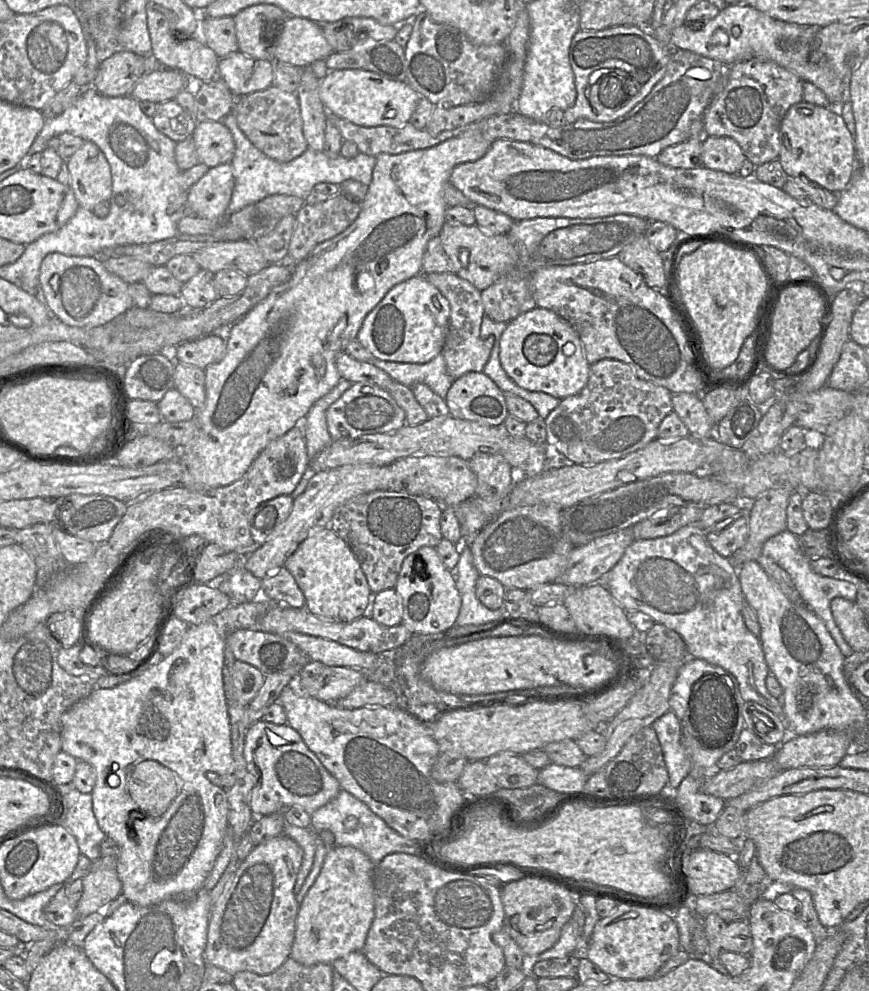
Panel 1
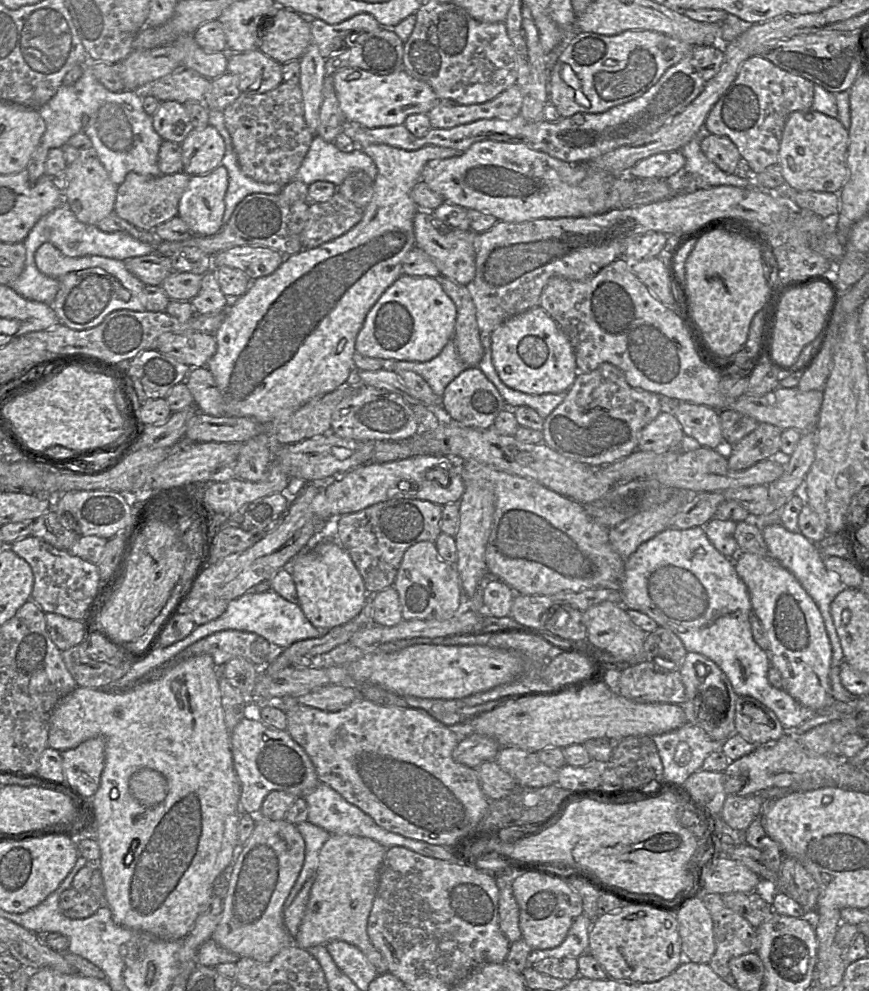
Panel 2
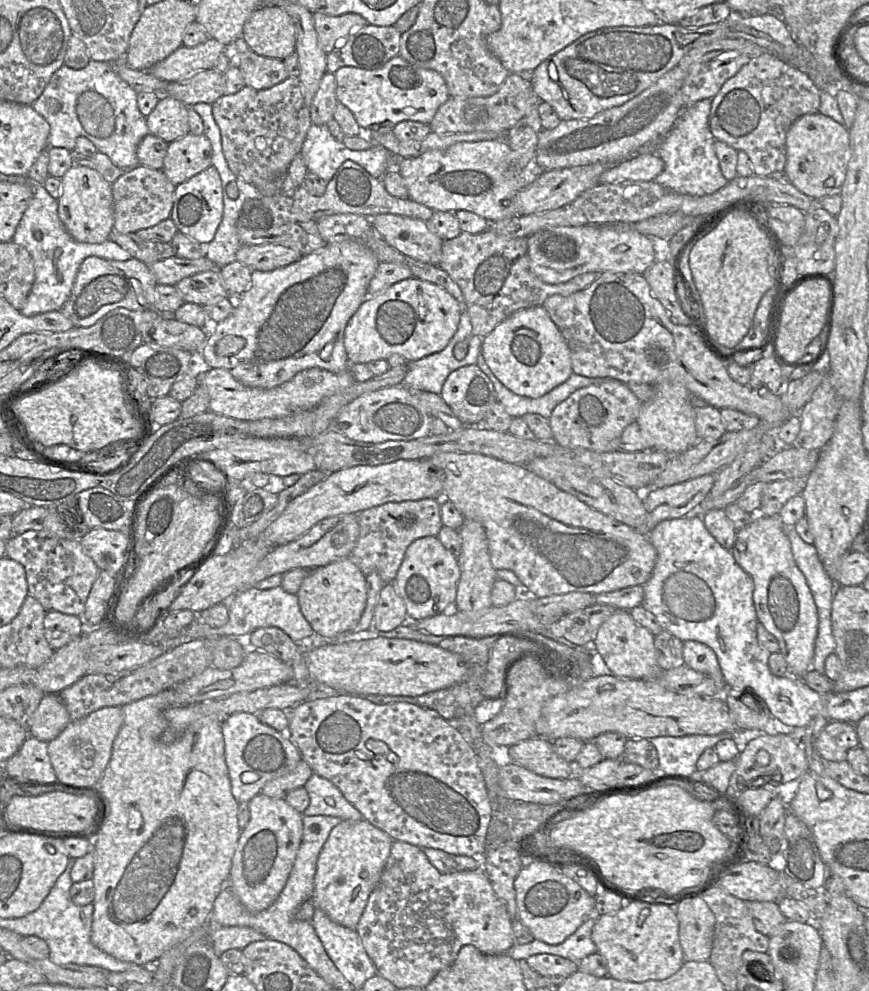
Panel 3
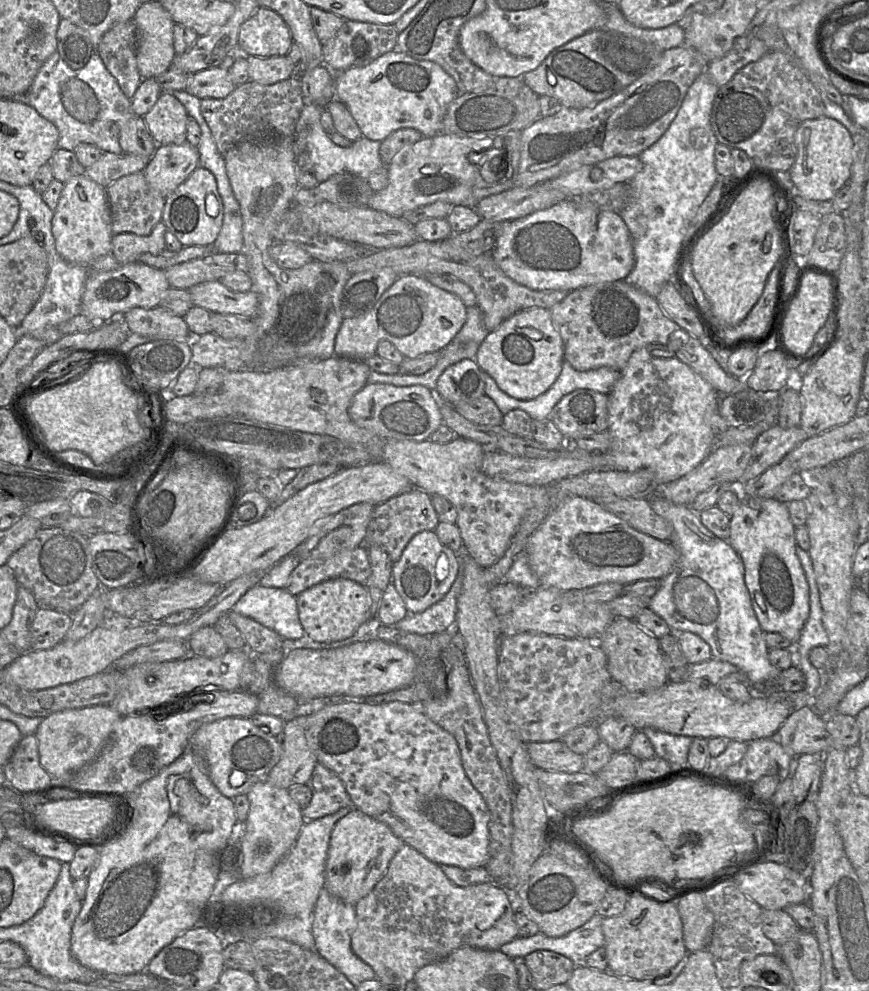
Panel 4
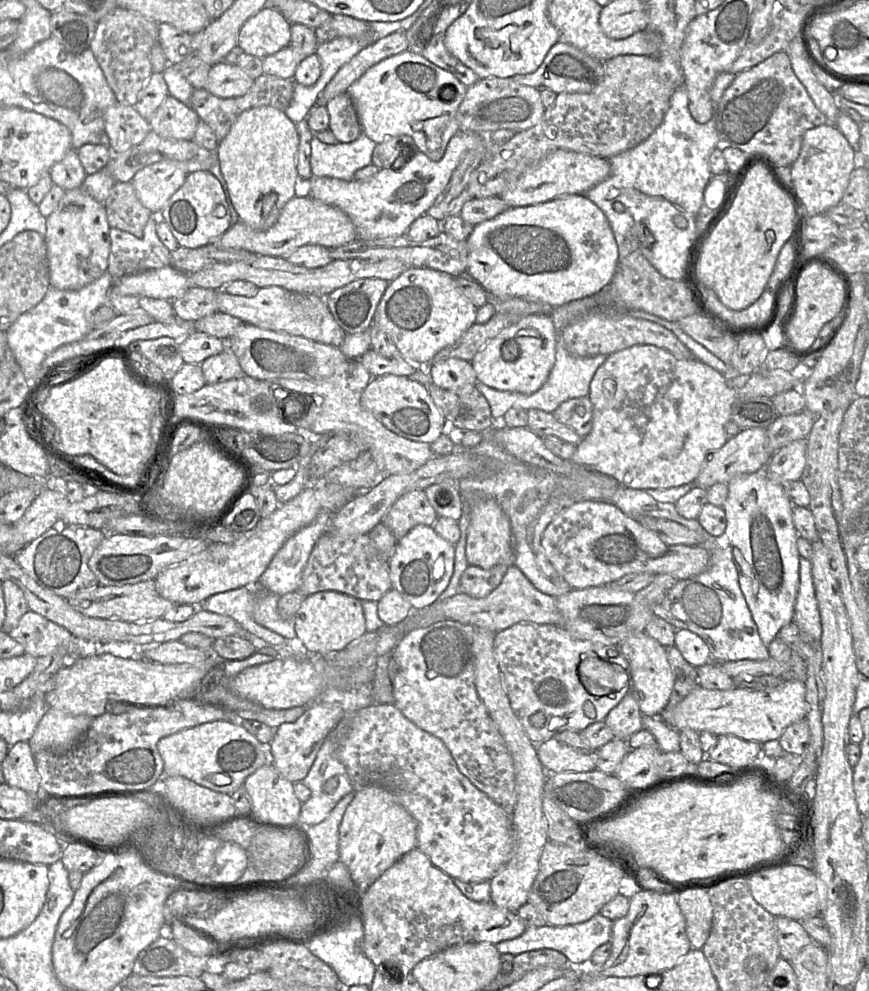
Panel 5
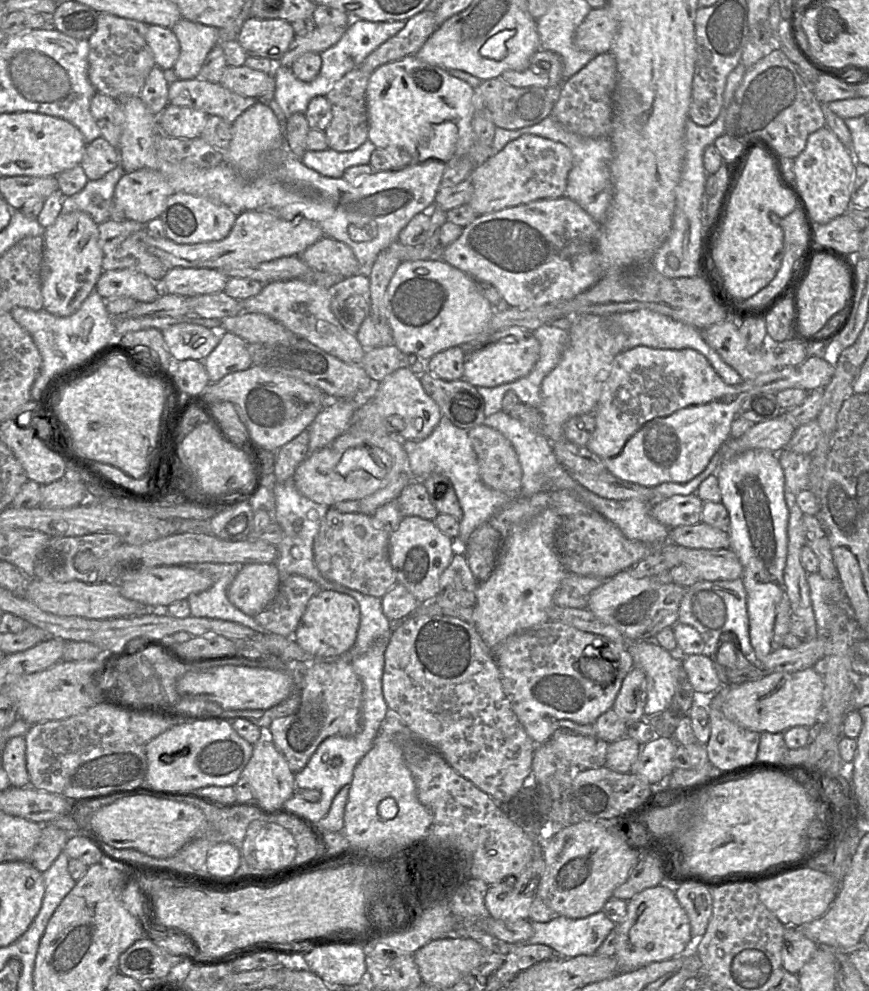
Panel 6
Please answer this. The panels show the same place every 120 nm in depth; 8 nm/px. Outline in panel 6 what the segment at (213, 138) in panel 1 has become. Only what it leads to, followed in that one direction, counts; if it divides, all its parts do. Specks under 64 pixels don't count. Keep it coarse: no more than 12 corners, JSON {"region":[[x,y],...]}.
{"region":[[160,172],[125,173],[113,202],[127,220],[159,218],[173,189]]}

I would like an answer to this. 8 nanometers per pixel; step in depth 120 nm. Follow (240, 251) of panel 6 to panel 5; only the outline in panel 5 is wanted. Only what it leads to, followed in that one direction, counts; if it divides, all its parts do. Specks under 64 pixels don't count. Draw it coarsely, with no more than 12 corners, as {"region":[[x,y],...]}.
{"region":[[293,197],[265,231],[238,220],[223,249],[285,258],[358,238],[341,209]]}

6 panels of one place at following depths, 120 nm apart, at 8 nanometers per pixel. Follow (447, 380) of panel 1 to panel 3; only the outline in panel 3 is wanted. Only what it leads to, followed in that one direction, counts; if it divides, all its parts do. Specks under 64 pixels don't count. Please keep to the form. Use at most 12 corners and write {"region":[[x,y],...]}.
{"region":[[462,311],[447,346],[408,362],[402,385],[440,394],[453,371],[477,363],[483,338]]}

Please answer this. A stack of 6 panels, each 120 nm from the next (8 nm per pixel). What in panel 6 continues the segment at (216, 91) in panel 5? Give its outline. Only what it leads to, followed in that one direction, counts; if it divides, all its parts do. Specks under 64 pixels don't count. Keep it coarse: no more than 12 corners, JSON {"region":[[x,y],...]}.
{"region":[[227,66],[219,83],[234,93],[273,99],[273,73]]}

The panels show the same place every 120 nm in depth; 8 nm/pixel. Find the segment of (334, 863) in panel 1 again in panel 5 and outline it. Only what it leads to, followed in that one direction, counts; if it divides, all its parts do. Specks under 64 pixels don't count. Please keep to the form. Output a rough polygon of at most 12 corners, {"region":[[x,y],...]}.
{"region":[[384,787],[354,791],[339,860],[359,897],[417,847],[413,816]]}

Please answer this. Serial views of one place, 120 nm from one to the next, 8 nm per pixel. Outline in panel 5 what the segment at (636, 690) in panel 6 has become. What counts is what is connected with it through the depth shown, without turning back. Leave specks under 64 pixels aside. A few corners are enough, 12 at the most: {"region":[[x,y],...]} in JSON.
{"region":[[628,692],[604,720],[614,739],[642,729],[642,713]]}

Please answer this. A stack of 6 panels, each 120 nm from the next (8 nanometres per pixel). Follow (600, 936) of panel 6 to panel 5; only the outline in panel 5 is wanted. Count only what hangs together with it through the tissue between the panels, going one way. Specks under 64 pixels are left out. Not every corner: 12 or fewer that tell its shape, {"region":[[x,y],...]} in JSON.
{"region":[[598,913],[565,926],[530,926],[494,946],[512,955],[543,948],[585,968],[610,941],[612,920]]}

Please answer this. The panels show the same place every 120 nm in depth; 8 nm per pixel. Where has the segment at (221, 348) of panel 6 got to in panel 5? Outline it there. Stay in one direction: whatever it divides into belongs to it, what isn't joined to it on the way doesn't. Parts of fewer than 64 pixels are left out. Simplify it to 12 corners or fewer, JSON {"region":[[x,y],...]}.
{"region":[[228,346],[200,366],[206,384],[246,375]]}

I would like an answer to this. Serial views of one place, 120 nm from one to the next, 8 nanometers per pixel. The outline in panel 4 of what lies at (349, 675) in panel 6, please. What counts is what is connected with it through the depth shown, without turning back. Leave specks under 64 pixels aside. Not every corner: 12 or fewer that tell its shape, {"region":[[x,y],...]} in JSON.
{"region":[[308,716],[284,723],[281,756],[269,784],[305,785],[317,759],[305,736]]}

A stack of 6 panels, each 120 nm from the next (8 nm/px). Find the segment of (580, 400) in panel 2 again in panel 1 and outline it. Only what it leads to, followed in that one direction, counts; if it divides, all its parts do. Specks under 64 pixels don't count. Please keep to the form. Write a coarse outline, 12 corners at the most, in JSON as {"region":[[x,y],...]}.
{"region":[[602,359],[545,419],[573,464],[656,439],[667,388]]}

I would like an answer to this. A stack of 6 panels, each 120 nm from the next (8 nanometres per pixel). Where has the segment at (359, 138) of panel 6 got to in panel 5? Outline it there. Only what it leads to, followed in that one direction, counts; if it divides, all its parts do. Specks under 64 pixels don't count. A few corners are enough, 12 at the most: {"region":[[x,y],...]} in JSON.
{"region":[[351,97],[326,104],[329,127],[340,143],[355,141],[362,128]]}

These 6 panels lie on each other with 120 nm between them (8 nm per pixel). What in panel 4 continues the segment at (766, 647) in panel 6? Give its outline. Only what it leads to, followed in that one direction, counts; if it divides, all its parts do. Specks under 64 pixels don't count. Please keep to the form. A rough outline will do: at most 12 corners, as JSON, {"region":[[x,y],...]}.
{"region":[[748,495],[728,543],[761,629],[794,645],[809,585],[787,504]]}

